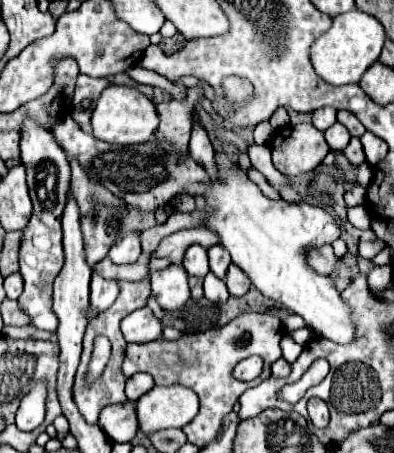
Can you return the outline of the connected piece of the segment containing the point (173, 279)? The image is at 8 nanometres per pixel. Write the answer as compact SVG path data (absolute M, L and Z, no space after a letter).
M168 265L166 269L152 271L152 295L166 311L176 311L186 305L190 299L190 287L188 287L188 273L182 265Z

